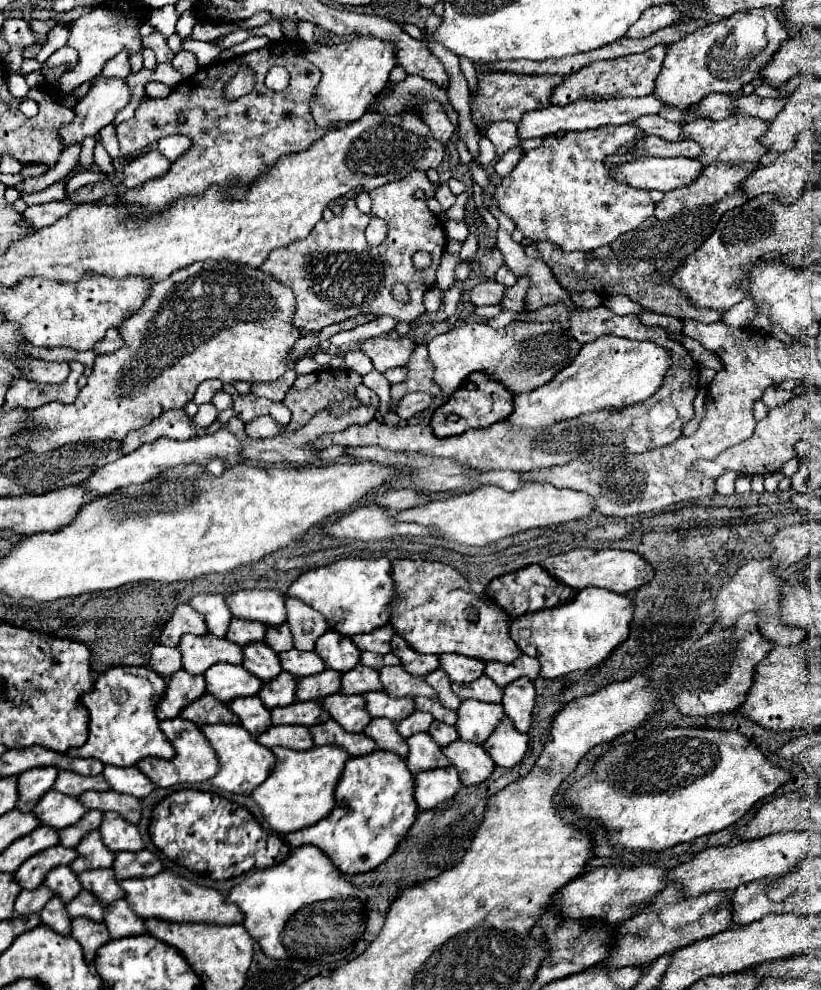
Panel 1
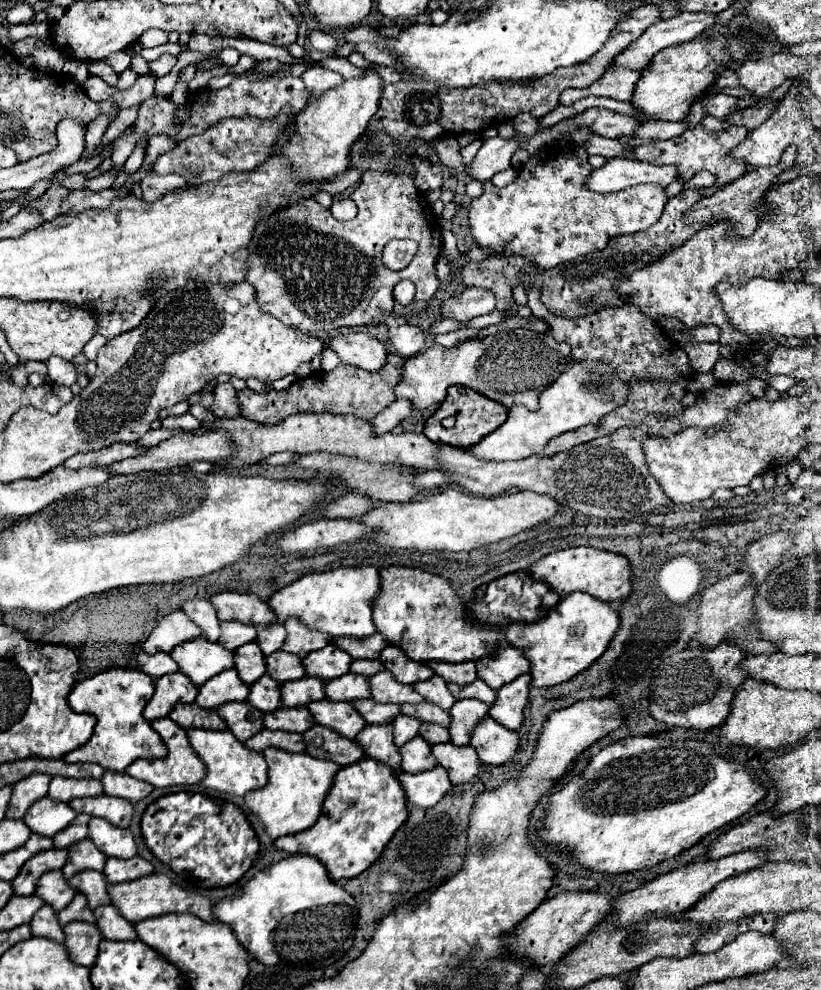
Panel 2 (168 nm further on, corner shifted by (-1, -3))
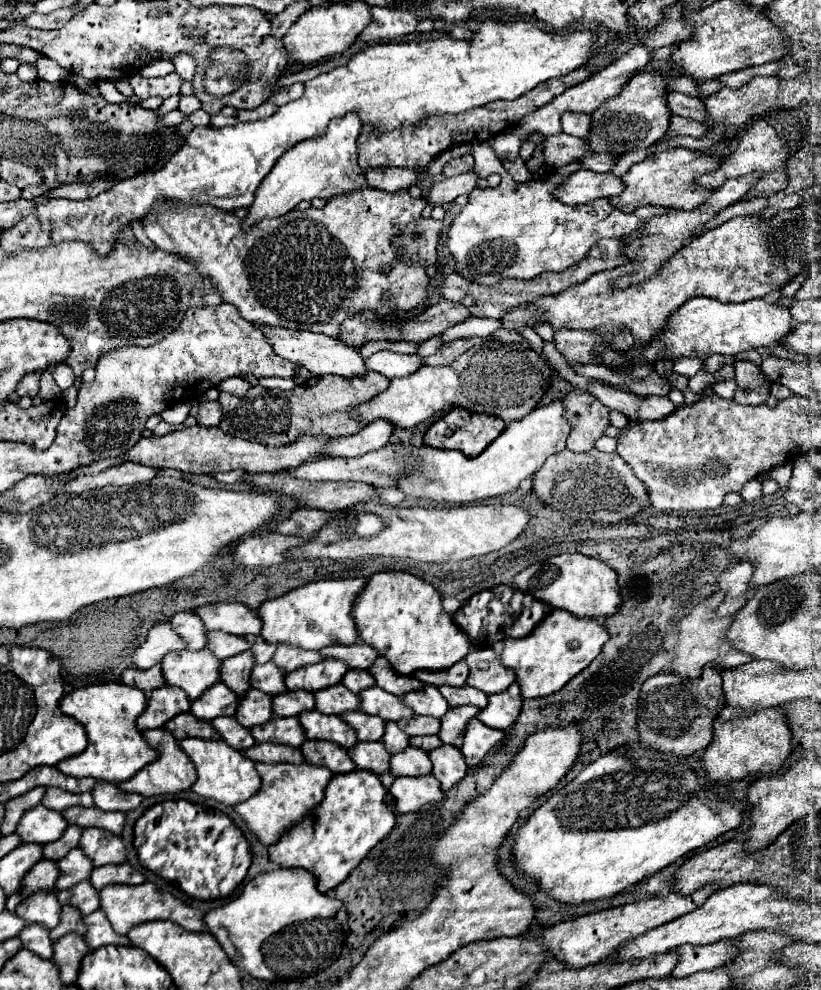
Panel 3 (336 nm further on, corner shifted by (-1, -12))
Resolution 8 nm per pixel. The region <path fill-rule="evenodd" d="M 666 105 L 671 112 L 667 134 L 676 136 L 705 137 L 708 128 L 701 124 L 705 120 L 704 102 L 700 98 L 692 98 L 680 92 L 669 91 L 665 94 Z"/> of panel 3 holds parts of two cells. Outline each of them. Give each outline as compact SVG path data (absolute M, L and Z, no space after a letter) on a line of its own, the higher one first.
M669 91L665 94L666 105L670 109L671 115L689 118L692 121L701 122L705 120L704 102L700 98L692 98L680 92Z
M671 115L667 134L676 136L693 136L694 138L705 137L709 133L708 128L701 122L692 121L689 118Z

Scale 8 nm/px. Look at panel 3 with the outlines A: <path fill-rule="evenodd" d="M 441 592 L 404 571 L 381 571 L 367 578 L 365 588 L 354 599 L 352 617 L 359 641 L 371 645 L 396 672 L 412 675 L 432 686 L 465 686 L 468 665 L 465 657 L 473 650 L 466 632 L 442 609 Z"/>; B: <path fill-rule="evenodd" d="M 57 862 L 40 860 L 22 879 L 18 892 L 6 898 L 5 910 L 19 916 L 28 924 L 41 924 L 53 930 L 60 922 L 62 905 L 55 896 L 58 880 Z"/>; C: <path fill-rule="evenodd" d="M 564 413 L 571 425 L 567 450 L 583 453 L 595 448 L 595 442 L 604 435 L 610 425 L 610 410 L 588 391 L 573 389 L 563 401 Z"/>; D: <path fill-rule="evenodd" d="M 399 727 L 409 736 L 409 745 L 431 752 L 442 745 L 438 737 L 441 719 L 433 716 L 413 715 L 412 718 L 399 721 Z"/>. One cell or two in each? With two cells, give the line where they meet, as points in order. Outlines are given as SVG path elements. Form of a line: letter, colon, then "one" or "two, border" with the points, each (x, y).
A: two, border (464, 659), (458, 659), (449, 667), (442, 669), (420, 669), (410, 674)
B: two, border (54, 891), (39, 889), (24, 899), (13, 910), (13, 913)
C: one
D: two, border (437, 735), (426, 734), (409, 737)

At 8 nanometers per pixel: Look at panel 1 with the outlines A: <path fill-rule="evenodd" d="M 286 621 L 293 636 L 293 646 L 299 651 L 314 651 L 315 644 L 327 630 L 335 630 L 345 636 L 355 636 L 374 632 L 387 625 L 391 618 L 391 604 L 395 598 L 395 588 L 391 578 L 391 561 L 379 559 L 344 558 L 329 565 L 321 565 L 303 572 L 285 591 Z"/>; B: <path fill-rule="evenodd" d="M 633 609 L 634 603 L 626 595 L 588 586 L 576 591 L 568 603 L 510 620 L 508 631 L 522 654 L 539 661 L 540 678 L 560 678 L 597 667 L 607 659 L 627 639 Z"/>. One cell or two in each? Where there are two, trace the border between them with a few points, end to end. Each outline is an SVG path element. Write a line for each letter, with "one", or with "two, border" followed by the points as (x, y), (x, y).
A: two, border (286, 598), (297, 597), (310, 605), (323, 617), (329, 628)
B: one

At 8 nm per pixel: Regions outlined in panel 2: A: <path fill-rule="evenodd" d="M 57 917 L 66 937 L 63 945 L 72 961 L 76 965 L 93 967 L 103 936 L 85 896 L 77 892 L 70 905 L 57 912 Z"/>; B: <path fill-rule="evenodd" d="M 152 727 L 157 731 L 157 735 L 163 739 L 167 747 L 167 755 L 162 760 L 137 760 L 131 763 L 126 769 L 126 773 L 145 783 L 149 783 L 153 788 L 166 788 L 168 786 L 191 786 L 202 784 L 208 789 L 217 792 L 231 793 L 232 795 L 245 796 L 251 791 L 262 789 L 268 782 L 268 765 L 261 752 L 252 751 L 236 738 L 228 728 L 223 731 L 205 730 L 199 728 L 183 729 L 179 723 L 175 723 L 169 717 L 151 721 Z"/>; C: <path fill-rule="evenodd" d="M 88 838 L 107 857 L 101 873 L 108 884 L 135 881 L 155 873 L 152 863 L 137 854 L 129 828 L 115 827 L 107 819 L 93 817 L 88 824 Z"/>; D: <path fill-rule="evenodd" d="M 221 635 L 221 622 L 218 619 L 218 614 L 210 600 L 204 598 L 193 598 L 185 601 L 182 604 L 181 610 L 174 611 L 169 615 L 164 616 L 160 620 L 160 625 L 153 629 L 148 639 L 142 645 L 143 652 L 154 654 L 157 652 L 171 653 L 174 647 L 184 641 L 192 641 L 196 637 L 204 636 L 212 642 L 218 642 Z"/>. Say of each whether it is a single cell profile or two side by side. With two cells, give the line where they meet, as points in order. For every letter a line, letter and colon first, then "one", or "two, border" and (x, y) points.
A: two, border (94, 924), (84, 920), (72, 920), (63, 927)
B: two, border (187, 730), (189, 744), (203, 760), (205, 766), (205, 774), (200, 781), (201, 783)
C: two, border (136, 853), (129, 858), (114, 856), (107, 858)
D: two, border (181, 609), (200, 628), (203, 635)

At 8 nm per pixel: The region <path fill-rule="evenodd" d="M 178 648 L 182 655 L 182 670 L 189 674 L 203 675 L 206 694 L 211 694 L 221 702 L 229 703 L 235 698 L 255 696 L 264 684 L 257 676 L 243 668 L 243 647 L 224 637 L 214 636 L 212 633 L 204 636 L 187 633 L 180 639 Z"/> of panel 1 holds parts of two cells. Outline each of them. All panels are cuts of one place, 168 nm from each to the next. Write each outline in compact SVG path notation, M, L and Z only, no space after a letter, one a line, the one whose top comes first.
M212 633L204 636L184 634L178 648L182 655L182 670L189 674L202 675L218 663L242 665L243 662L243 647Z
M218 663L202 674L205 678L206 694L229 703L235 698L255 696L264 684L242 665Z

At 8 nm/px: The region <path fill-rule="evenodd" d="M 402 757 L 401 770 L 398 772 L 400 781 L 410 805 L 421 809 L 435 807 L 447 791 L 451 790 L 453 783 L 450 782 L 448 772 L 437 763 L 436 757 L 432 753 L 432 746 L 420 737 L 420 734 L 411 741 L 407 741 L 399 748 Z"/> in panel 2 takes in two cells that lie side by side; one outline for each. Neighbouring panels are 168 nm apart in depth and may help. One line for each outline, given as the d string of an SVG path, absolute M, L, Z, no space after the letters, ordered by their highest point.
M420 734L402 745L399 751L402 757L400 771L403 773L422 773L439 765L432 753L432 746Z
M440 764L422 773L399 771L398 780L406 792L409 804L421 809L435 807L453 786L448 772Z

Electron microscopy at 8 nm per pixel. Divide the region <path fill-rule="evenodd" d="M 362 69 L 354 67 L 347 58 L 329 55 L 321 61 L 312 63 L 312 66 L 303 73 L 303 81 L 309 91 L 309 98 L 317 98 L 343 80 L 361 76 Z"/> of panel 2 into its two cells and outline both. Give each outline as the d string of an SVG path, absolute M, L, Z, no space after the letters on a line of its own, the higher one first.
M329 55L322 59L321 61L316 61L312 63L313 66L322 65L332 71L340 74L343 80L361 76L362 69L354 67L354 65L348 62L347 58L339 57L335 55Z
M312 65L303 73L303 81L309 91L309 98L313 99L326 92L327 89L339 86L343 78L322 65Z

